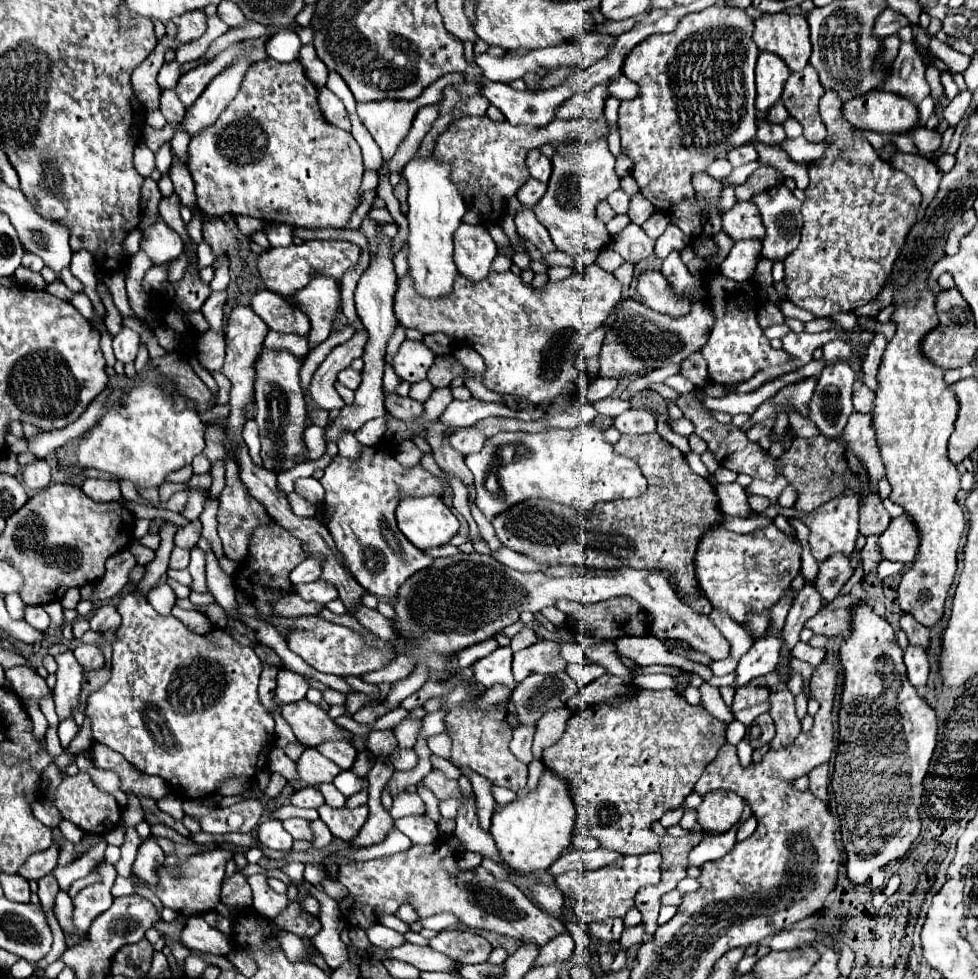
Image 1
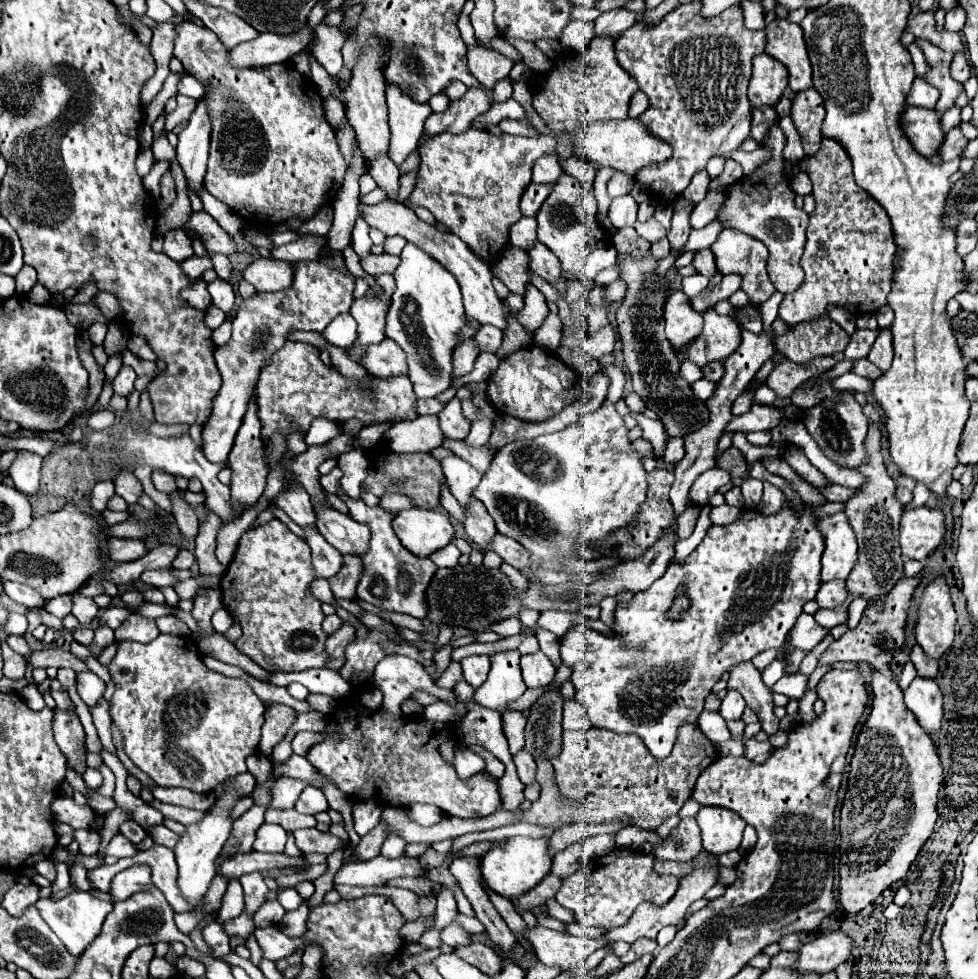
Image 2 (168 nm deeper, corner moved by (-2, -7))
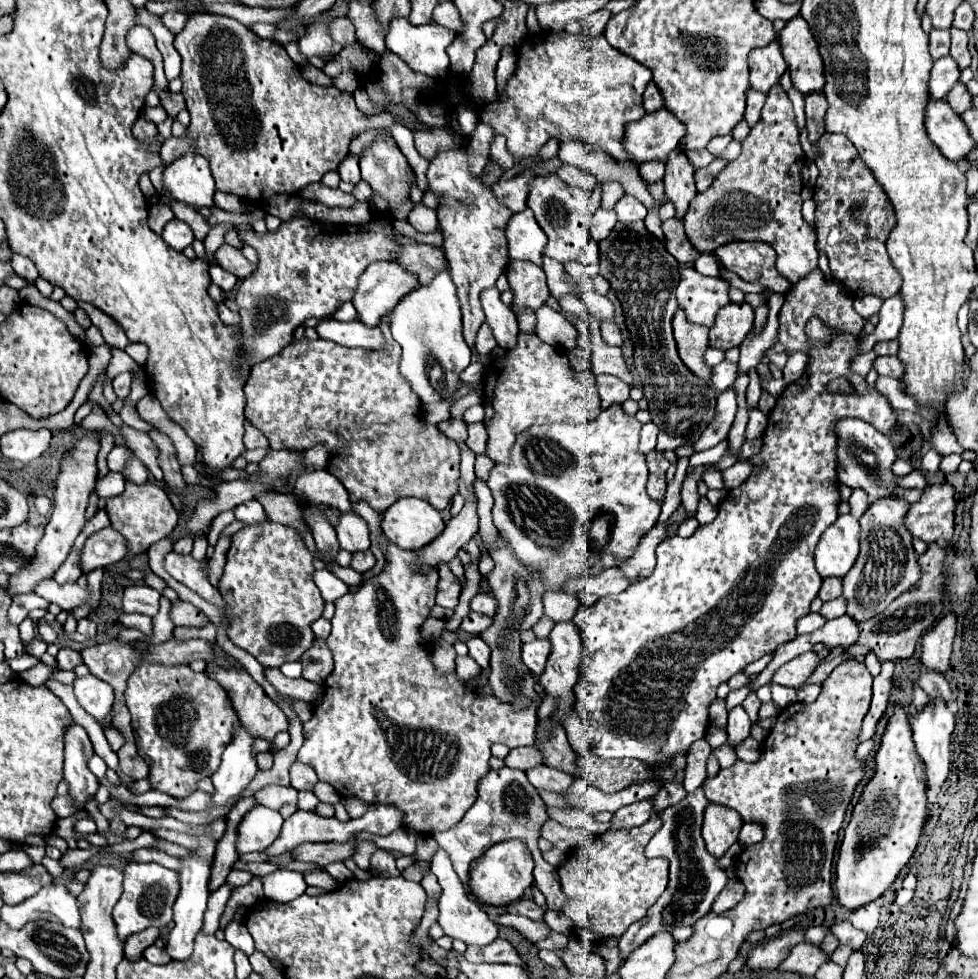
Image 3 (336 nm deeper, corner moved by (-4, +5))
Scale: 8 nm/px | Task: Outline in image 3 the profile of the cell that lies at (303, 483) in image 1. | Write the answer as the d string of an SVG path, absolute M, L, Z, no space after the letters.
M343 513L337 525L337 537L341 543L341 549L349 553L357 551L367 551L371 541L369 541L369 527L365 519L357 517L355 513Z

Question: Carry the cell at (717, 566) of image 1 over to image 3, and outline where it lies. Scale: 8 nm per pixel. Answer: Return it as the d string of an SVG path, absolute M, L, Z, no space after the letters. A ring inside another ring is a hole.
M811 317L807 327L805 327L805 333L811 341L811 347L807 351L807 357L809 357L809 363L807 363L807 369L805 373L789 383L785 387L785 391L777 397L777 405L775 409L769 413L769 423L767 423L767 429L763 431L763 447L759 449L759 453L755 453L749 463L753 465L753 473L735 489L729 491L729 495L721 501L721 505L717 507L719 513L715 517L713 523L709 525L703 525L699 527L691 537L683 539L683 537L669 537L665 541L661 541L655 549L655 557L657 557L657 565L655 565L655 571L645 577L643 581L637 581L633 585L629 585L623 593L619 595L605 595L605 597L599 597L595 605L587 607L587 605L579 605L573 621L577 623L579 627L579 633L581 633L581 639L583 639L583 659L581 659L581 665L579 665L579 681L575 685L575 695L577 695L577 711L583 719L583 723L587 725L587 731L589 735L593 737L593 753L597 757L605 757L605 759L623 759L623 757L631 757L631 759L639 759L643 761L643 765L647 767L661 767L661 765L669 765L673 761L673 757L677 755L685 755L691 747L693 741L701 739L707 731L707 725L709 725L709 707L711 703L715 701L715 691L721 683L727 683L733 675L741 673L749 663L757 661L759 657L763 657L765 653L773 653L779 645L787 643L787 641L793 641L797 637L797 631L795 631L795 625L801 617L805 617L809 613L809 605L811 601L817 597L819 593L819 587L821 587L821 575L817 573L815 569L815 563L813 563L813 551L815 551L815 545L821 537L821 533L839 517L839 503L841 503L841 497L839 497L839 477L837 477L837 433L835 433L835 425L837 421L841 419L847 419L847 417L855 417L855 419L861 419L861 421L867 421L869 425L873 425L877 431L889 435L891 431L897 429L897 413L895 409L889 405L889 401L871 385L867 385L865 377L857 375L851 371L851 361L859 355L859 341L861 341L861 335L853 335L853 333L847 333L847 331L835 331L831 329L829 325L825 325L819 317ZM839 377L845 377L851 387L853 387L853 393L831 393L827 391L827 385L829 381L833 379L839 379Z

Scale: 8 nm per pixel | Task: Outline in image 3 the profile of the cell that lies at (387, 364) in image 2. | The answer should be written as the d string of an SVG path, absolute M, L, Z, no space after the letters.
M325 319L315 327L317 335L325 341L333 341L343 347L363 347L363 349L383 349L385 341L377 327L365 327L361 321L337 321Z

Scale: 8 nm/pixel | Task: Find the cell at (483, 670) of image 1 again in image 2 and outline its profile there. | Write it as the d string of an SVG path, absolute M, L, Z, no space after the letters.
M471 655L461 659L461 667L463 667L463 679L477 689L485 683L485 677L491 669L491 659L485 655Z

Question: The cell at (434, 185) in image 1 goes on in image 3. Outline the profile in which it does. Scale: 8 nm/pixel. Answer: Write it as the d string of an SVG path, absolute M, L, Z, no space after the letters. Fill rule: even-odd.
M445 269L435 277L435 281L431 281L431 285L421 285L417 291L403 297L389 315L391 335L403 349L399 371L411 385L413 393L419 395L421 403L451 401L457 393L461 373L469 367L471 349L463 339L457 291L449 271ZM435 369L437 375L433 377Z

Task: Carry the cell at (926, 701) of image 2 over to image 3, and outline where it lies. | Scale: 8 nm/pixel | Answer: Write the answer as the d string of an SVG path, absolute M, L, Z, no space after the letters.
M931 701L929 707L923 713L915 713L911 727L913 727L913 741L915 741L917 755L925 763L925 773L927 773L927 799L929 799L929 807L931 807L935 803L935 799L937 799L937 793L939 793L943 781L949 775L949 767L951 767L951 759L949 759L949 739L951 739L951 733L955 729L955 717L947 709L947 705L943 705L941 701L937 701L937 703Z

